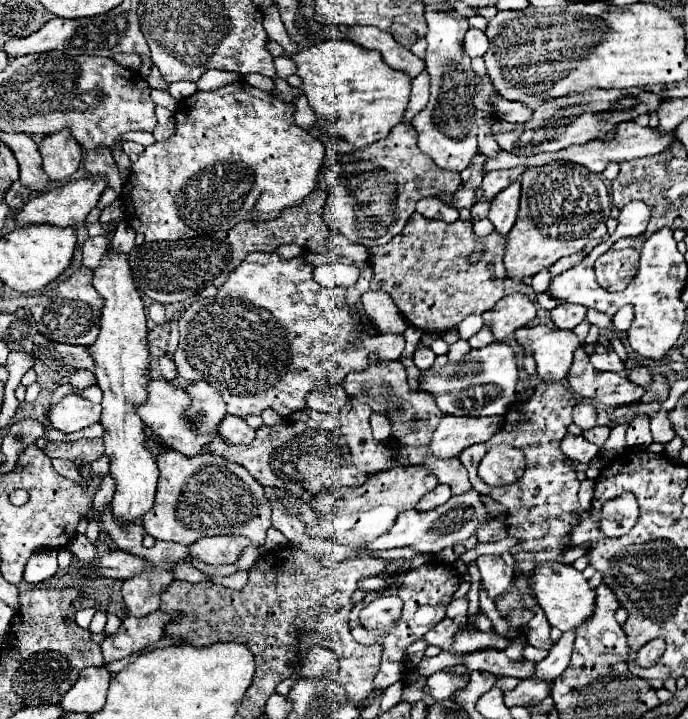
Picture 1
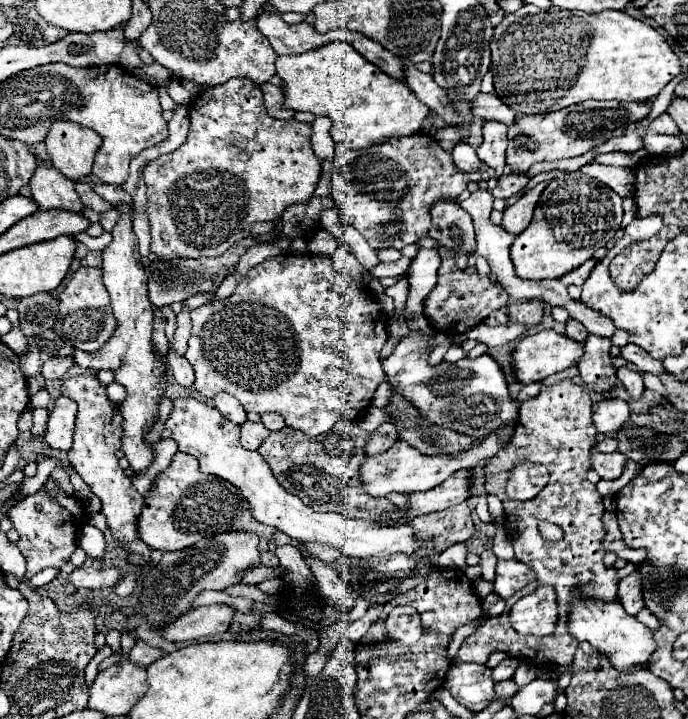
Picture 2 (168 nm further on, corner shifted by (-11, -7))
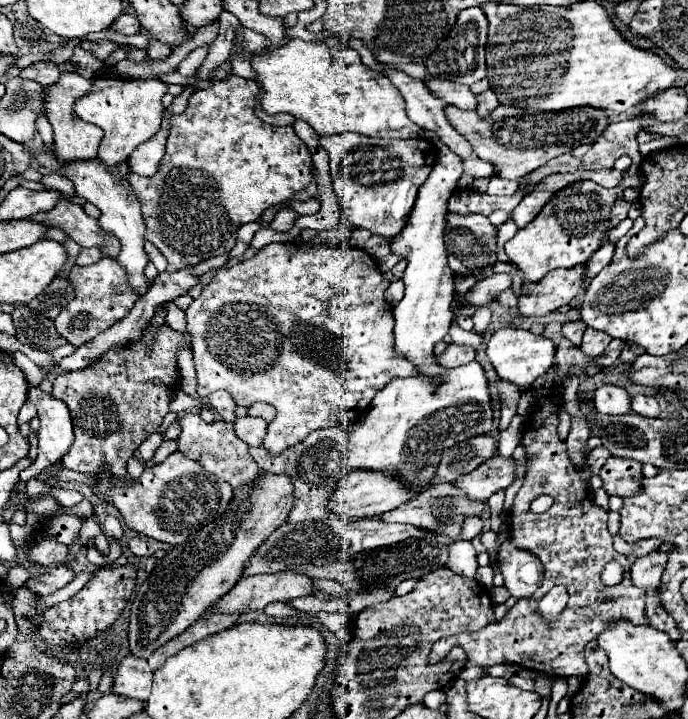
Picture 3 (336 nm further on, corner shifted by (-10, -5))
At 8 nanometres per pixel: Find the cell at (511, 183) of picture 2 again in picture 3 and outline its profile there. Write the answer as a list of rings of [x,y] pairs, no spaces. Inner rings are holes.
[[[493,176],[487,188],[487,194],[491,196],[511,196],[515,194],[519,188],[519,182],[511,182],[511,180],[503,180],[499,176]]]

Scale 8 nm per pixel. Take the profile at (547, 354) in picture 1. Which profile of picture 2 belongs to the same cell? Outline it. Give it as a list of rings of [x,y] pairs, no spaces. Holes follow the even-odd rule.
[[[540,330],[534,334],[526,334],[514,348],[514,356],[512,356],[512,364],[516,368],[516,378],[522,384],[530,384],[530,382],[540,382],[542,378],[562,372],[570,366],[576,366],[580,362],[584,354],[584,344],[580,342],[572,342],[568,336],[558,334],[554,330]]]

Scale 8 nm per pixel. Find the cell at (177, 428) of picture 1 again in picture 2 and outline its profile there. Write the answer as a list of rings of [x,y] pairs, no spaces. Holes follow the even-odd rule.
[[[174,398],[172,404],[174,404],[172,412],[164,426],[168,430],[172,430],[172,438],[178,442],[178,450],[194,456],[200,462],[202,472],[214,474],[214,476],[220,476],[220,478],[232,482],[244,494],[244,498],[250,502],[252,516],[258,522],[276,526],[278,530],[286,532],[294,540],[320,542],[326,546],[334,546],[334,550],[338,550],[340,554],[352,556],[352,558],[364,558],[364,560],[388,558],[392,554],[414,554],[416,550],[422,550],[422,548],[436,552],[434,540],[432,538],[428,538],[428,540],[414,538],[412,526],[398,526],[398,528],[384,526],[382,528],[372,522],[344,518],[342,514],[314,512],[300,498],[296,498],[294,494],[288,494],[278,484],[272,470],[268,468],[264,458],[260,458],[258,452],[250,452],[240,446],[240,442],[238,442],[240,426],[228,422],[226,418],[222,418],[222,414],[216,408],[204,404],[196,398]]]

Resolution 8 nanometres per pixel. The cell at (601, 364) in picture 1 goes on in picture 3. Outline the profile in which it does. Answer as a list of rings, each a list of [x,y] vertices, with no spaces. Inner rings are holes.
[[[645,394],[633,396],[631,410],[639,416],[645,416],[645,418],[659,418],[659,414],[661,414],[659,402],[653,396],[645,396]]]

